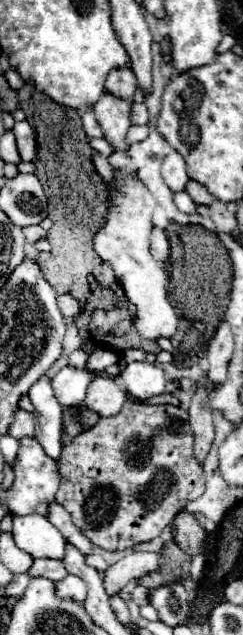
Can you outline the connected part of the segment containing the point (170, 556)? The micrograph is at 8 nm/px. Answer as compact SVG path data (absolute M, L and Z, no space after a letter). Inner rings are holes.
M172 541L162 551L162 567L144 575L138 583L148 589L156 589L168 583L184 583L188 575L190 575L190 555Z

